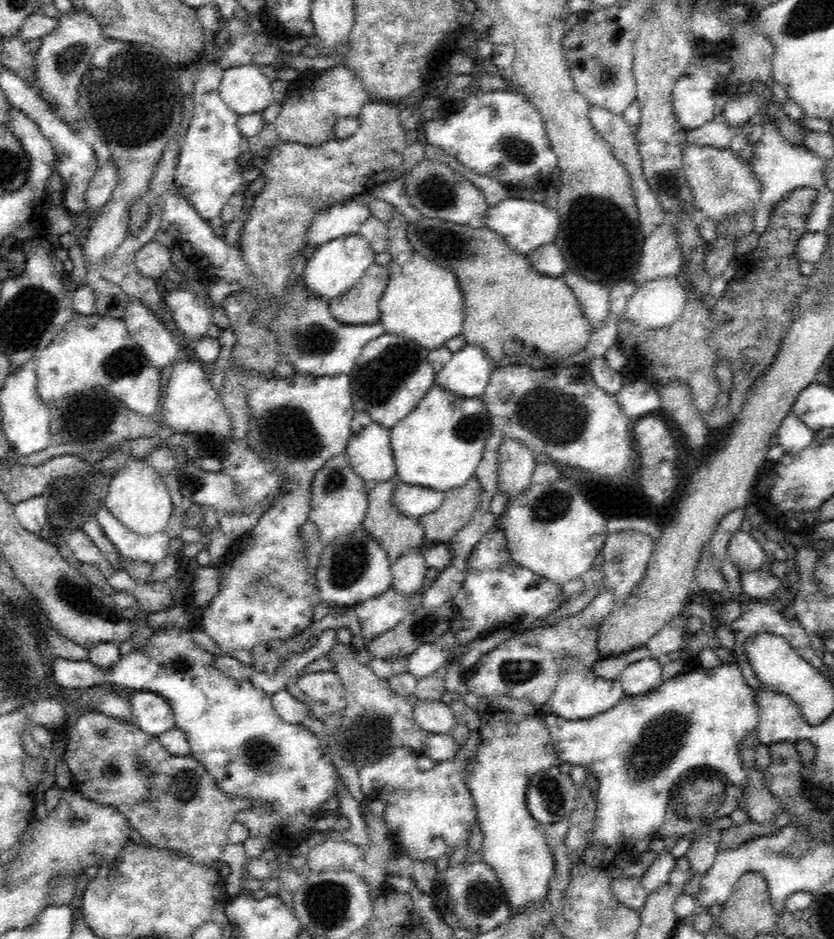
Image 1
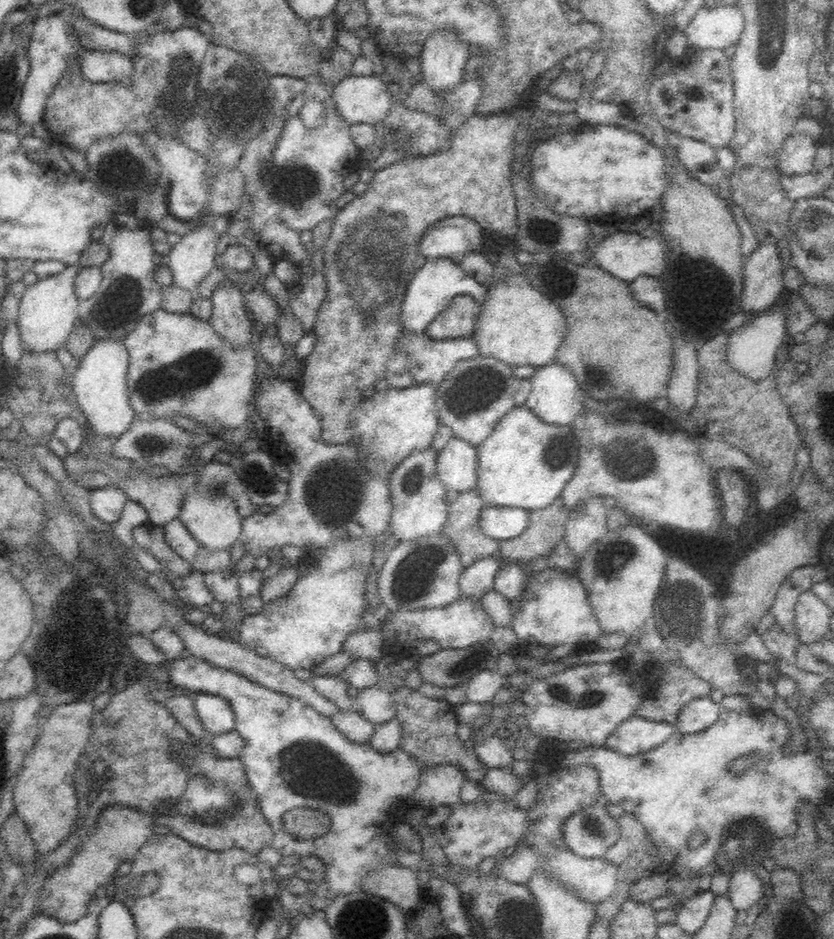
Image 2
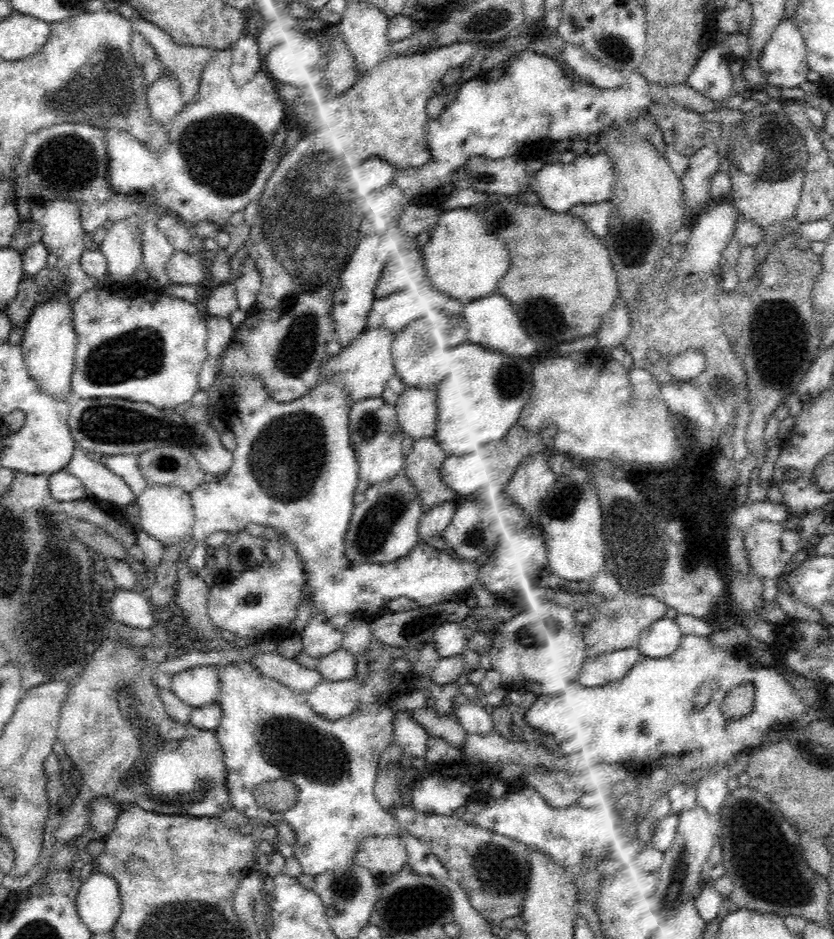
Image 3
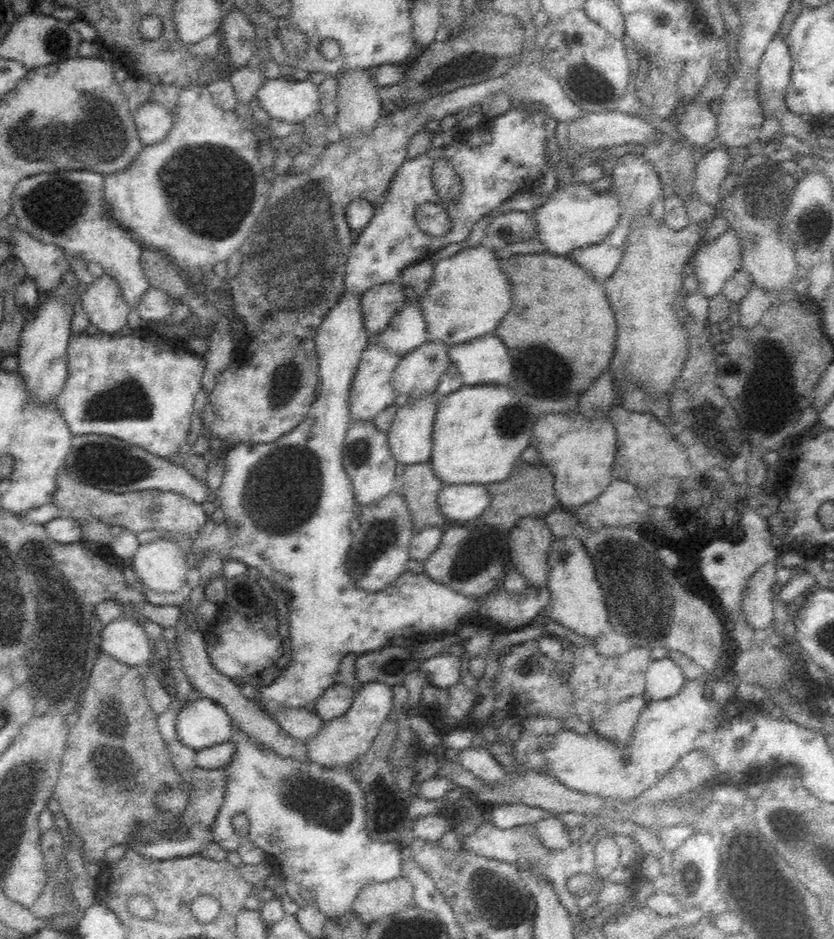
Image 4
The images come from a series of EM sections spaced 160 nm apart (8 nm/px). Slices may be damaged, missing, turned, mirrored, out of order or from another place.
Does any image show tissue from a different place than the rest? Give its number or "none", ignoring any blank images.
none

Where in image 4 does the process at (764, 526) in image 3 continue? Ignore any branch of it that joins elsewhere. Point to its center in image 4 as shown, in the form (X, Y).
(758, 601)

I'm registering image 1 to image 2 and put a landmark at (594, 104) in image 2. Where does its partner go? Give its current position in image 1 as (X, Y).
(486, 74)

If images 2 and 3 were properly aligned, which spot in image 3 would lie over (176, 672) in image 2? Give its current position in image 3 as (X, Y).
(142, 646)

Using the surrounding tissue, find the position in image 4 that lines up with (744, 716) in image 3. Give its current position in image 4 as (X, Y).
(747, 754)

